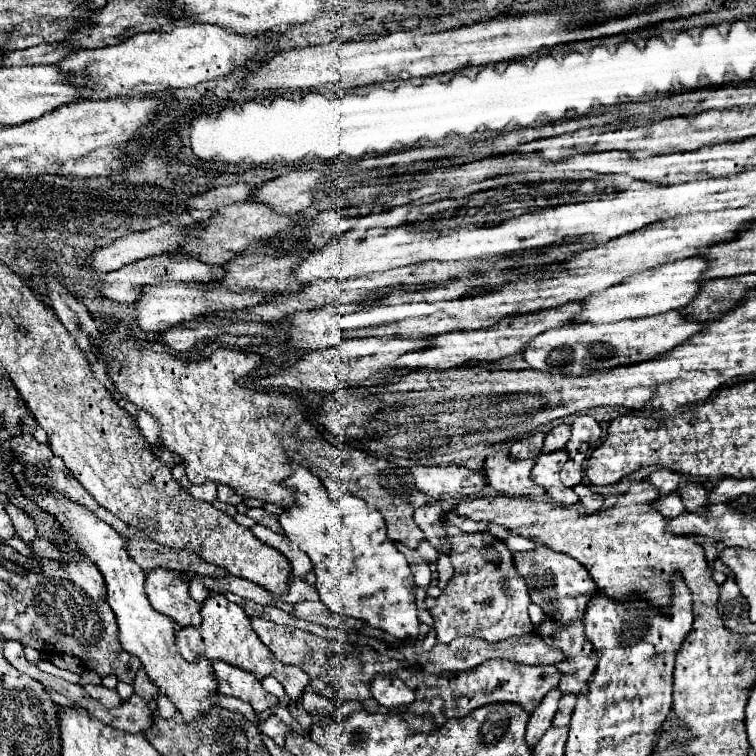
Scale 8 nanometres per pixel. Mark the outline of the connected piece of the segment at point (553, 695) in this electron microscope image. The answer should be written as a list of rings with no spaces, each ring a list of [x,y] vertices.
[[[559,688],[551,690],[551,692],[543,698],[543,702],[539,704],[539,708],[531,714],[529,724],[527,724],[527,734],[525,734],[525,740],[527,740],[527,744],[529,744],[531,748],[541,740],[543,732],[547,732],[547,728],[551,726],[551,720],[553,720],[555,712],[557,712],[559,698],[561,698]]]

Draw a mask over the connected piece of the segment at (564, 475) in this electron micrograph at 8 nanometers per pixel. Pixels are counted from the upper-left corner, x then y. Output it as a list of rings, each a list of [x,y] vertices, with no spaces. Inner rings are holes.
[[[583,458],[579,460],[569,460],[563,470],[561,470],[561,482],[569,488],[577,486],[583,482]]]

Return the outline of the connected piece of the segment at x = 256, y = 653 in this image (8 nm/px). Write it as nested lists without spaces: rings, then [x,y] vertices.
[[[211,594],[207,598],[207,602],[203,602],[203,606],[201,606],[201,618],[203,618],[203,622],[199,628],[181,628],[177,632],[177,646],[179,646],[181,656],[187,662],[195,662],[199,658],[221,660],[221,662],[239,666],[241,670],[255,674],[259,680],[273,676],[283,684],[283,688],[291,700],[301,700],[301,696],[309,684],[309,676],[303,670],[299,670],[297,666],[285,666],[265,648],[265,644],[253,632],[249,616],[243,612],[243,608],[239,604],[229,602],[221,594]]]

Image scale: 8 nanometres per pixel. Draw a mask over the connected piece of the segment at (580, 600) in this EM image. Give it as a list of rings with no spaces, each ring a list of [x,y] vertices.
[[[545,546],[531,550],[531,552],[515,552],[513,558],[515,558],[517,572],[527,582],[533,604],[541,606],[541,610],[547,614],[549,620],[555,620],[561,624],[569,624],[573,620],[583,620],[585,608],[587,608],[591,596],[595,596],[599,592],[595,580],[591,578],[587,568],[583,568],[583,564],[579,564],[577,560],[573,560],[567,554],[553,552]]]

